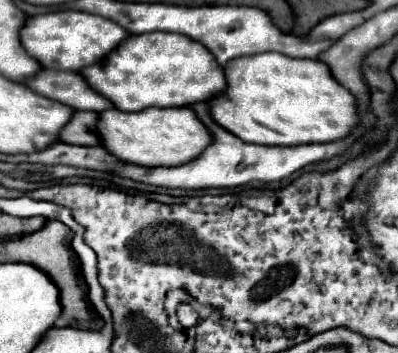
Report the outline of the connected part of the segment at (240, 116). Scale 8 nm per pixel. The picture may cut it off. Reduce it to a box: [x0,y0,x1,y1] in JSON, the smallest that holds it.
[209,52,357,145]

